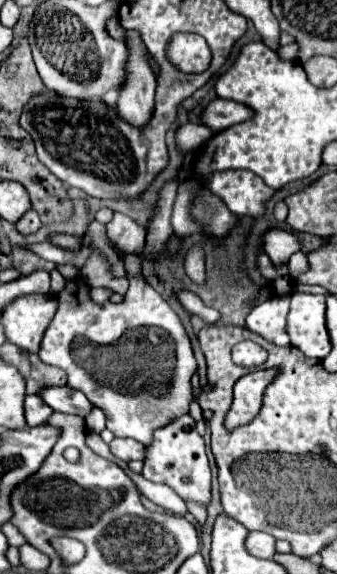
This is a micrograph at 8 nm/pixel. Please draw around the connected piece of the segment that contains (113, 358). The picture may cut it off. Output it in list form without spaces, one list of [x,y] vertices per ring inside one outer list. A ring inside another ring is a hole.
[[[127,254],[125,268],[131,278],[131,284],[125,294],[125,300],[119,304],[95,304],[89,298],[89,286],[85,286],[81,278],[67,280],[65,290],[57,296],[59,312],[55,314],[55,320],[51,320],[43,336],[43,348],[39,350],[39,358],[49,366],[57,366],[67,372],[67,384],[83,392],[93,406],[99,406],[105,412],[107,428],[115,436],[133,438],[145,446],[151,446],[155,430],[165,428],[167,424],[189,412],[189,404],[193,400],[191,376],[197,370],[197,362],[193,358],[191,342],[179,316],[145,282],[139,254]]]

